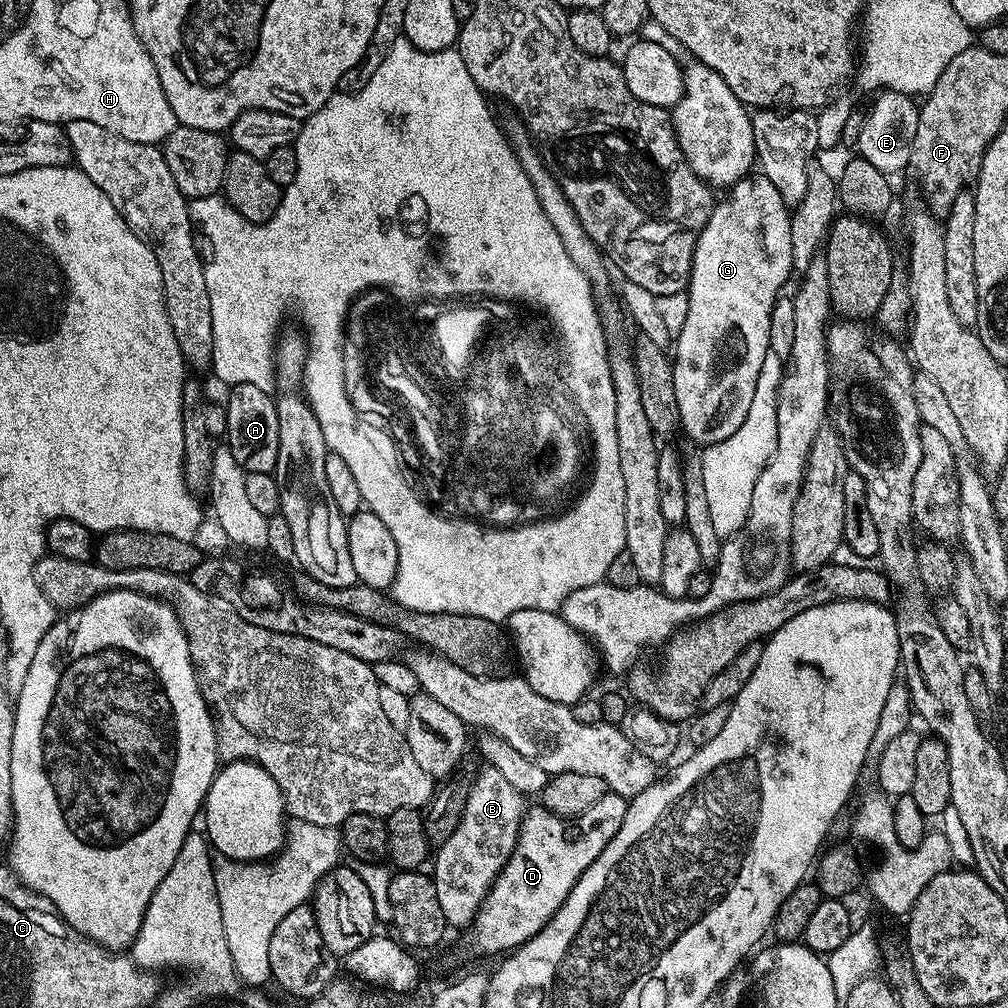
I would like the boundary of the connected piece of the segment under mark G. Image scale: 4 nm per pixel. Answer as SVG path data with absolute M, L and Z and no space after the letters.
M749 174L727 189L725 196L728 197L721 204L719 201L713 207L710 218L694 246L692 273L688 279L686 289L689 298L686 322L683 323L680 332L674 336L676 356L674 352L672 369L674 370L674 394L678 397L680 426L683 435L688 435L694 443L700 444L699 446L717 444L726 438L730 438L730 434L734 434L734 430L738 430L742 426L742 422L746 422L746 414L750 414L750 401L754 398L754 386L758 384L758 374L762 370L762 362L766 362L766 354L770 350L770 318L772 317L772 311L776 305L776 299L785 291L784 283L791 276L794 276L794 269L792 267L794 262L794 246L790 244L792 212L790 211L790 205L782 198L782 194L778 194L778 189L775 188L774 182L770 182L770 178L766 178L762 174Z

